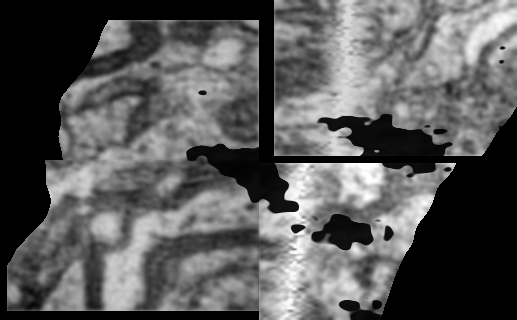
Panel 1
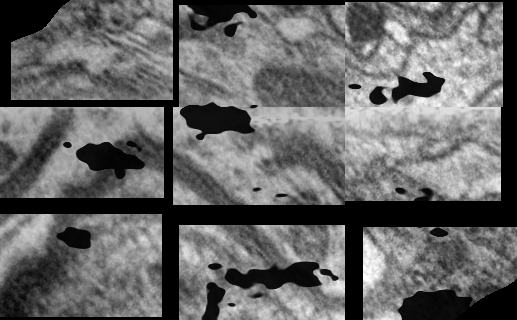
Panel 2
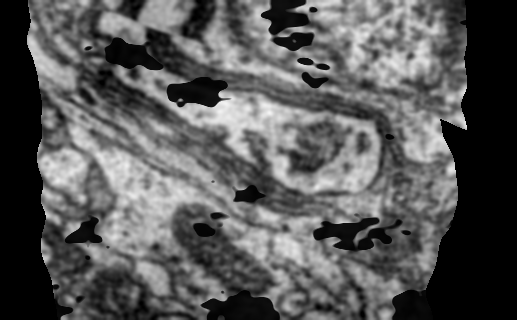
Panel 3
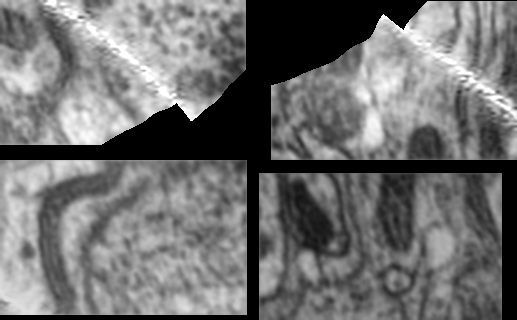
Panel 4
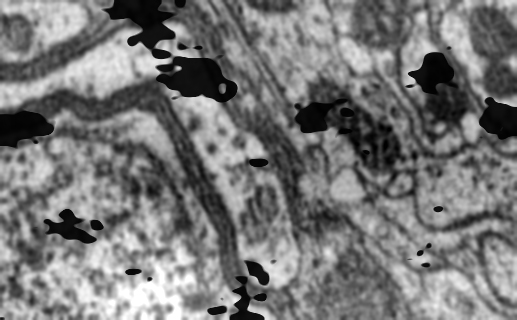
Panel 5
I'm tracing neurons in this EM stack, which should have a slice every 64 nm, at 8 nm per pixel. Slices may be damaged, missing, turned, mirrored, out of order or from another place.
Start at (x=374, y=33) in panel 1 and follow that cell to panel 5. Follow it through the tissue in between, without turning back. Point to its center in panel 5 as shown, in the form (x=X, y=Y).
(x=402, y=184)

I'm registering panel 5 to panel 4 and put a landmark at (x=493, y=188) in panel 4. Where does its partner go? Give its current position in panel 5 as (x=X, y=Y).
(x=268, y=182)

